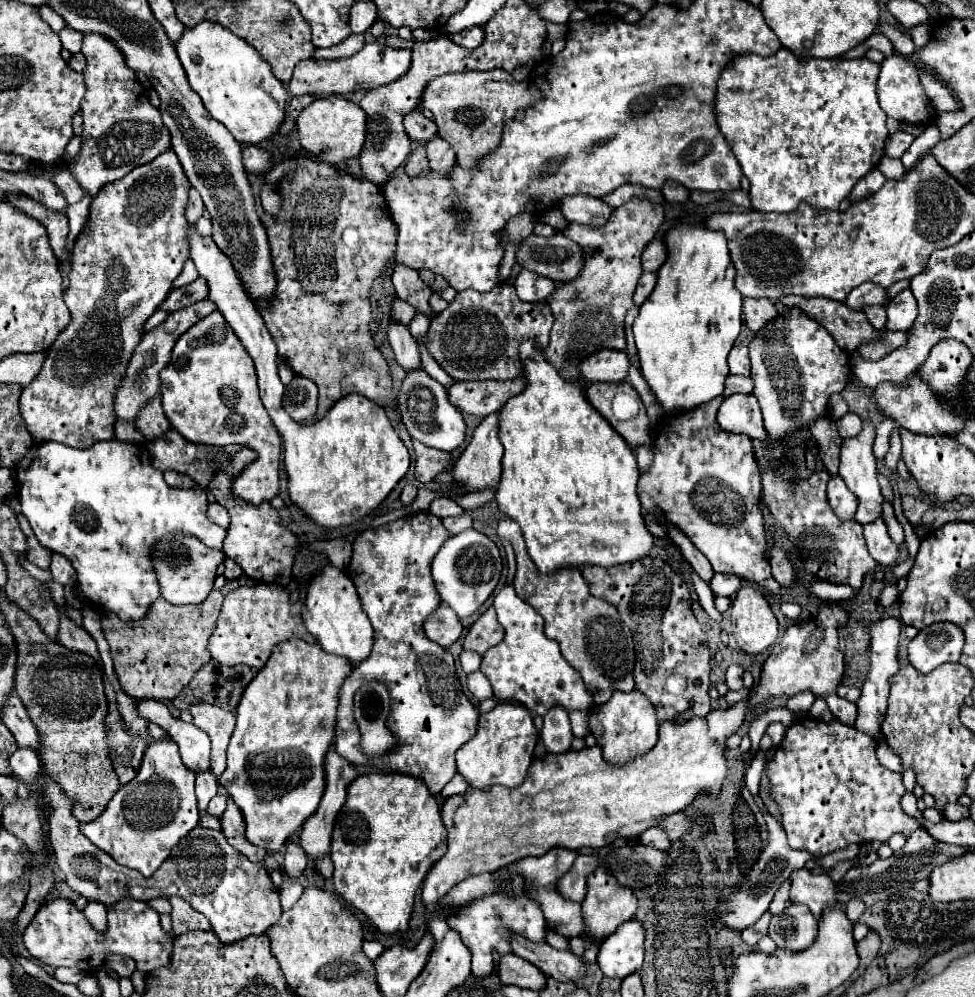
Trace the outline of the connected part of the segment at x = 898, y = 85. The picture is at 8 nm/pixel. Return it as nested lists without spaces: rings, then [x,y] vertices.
[[[894,53],[892,57],[884,59],[882,67],[880,67],[880,77],[878,77],[878,99],[880,99],[880,107],[884,109],[884,113],[900,123],[912,123],[912,125],[926,125],[932,121],[934,117],[934,107],[930,103],[930,99],[926,97],[922,85],[920,85],[920,77],[918,77],[918,69],[904,57],[900,57],[898,53]]]

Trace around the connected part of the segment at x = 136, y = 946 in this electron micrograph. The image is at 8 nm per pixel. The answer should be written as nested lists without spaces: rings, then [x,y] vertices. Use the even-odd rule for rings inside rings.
[[[54,899],[44,903],[32,919],[32,925],[24,931],[24,947],[28,953],[50,965],[50,967],[76,967],[80,971],[100,969],[106,955],[120,953],[128,955],[138,963],[138,971],[146,973],[170,963],[174,937],[168,935],[160,925],[160,915],[148,907],[148,903],[138,903],[134,899],[116,901],[108,907],[108,927],[106,931],[96,931],[86,915],[70,899]]]

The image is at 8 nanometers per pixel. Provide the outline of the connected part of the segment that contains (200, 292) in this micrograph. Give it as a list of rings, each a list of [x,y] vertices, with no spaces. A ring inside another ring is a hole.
[[[198,277],[194,283],[186,285],[186,287],[178,287],[172,289],[172,293],[168,293],[168,297],[164,299],[164,303],[160,305],[160,309],[172,313],[172,311],[180,311],[188,305],[194,305],[202,299],[208,297],[208,285],[204,283],[202,277]]]

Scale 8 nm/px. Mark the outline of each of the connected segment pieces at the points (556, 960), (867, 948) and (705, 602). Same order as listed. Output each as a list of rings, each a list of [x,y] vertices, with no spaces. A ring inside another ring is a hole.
[[[512,935],[512,951],[522,959],[534,963],[544,975],[552,975],[554,979],[580,979],[586,971],[586,965],[572,955],[570,951],[560,951],[544,943],[534,943],[522,935]]]
[[[868,931],[868,935],[858,943],[858,955],[860,955],[860,963],[862,963],[862,971],[866,971],[866,967],[872,963],[872,959],[878,955],[880,949],[880,937],[876,931]]]
[[[692,575],[692,581],[694,581],[694,589],[698,593],[698,599],[700,599],[700,605],[704,607],[704,611],[718,623],[722,623],[722,613],[714,607],[714,593],[710,589],[708,583],[704,583],[698,575]]]

